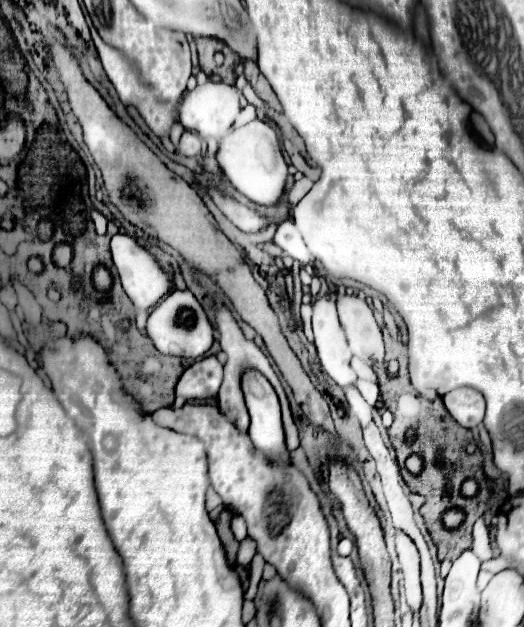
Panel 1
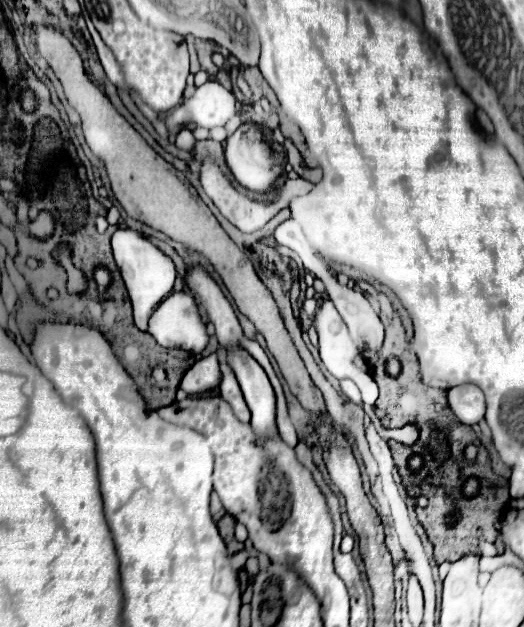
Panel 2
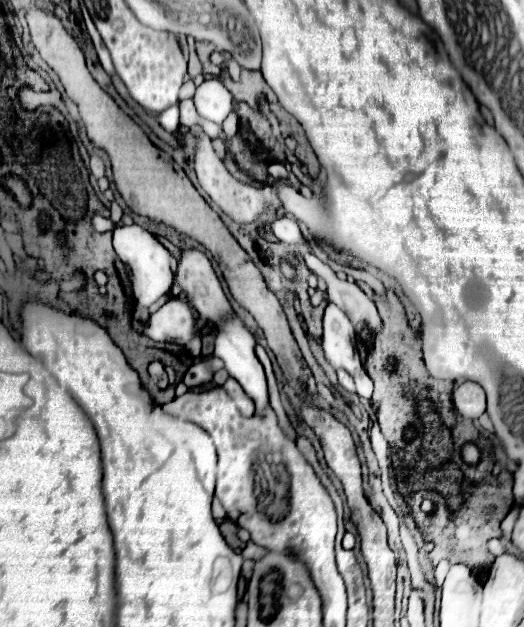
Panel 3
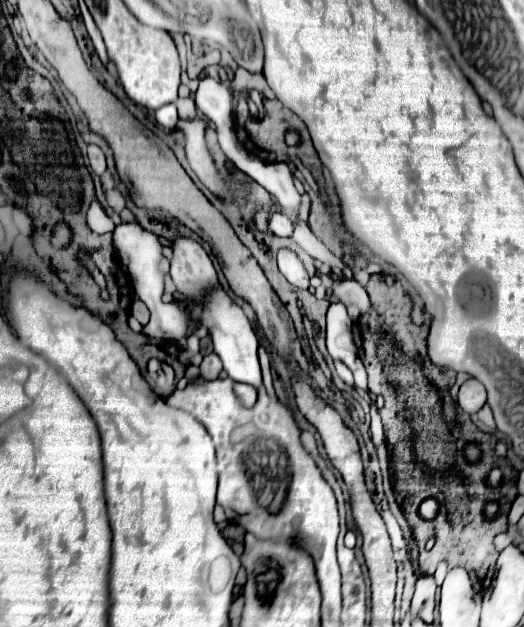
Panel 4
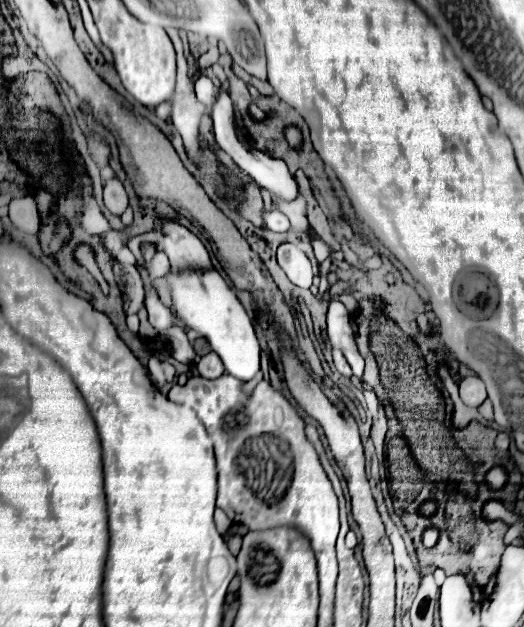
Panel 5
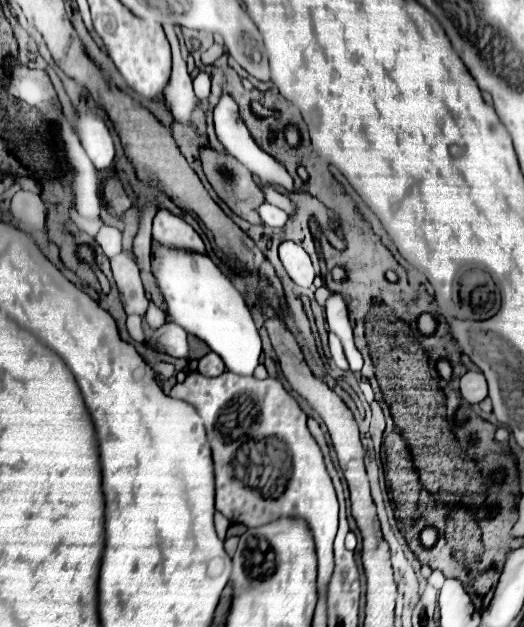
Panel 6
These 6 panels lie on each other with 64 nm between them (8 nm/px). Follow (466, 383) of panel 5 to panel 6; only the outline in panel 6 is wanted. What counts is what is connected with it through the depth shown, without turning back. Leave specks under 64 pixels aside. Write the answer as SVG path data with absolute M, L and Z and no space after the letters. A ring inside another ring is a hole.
M466 372L460 378L460 394L468 404L480 404L488 396L486 378L480 372Z

